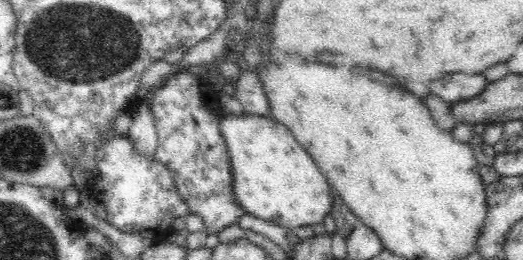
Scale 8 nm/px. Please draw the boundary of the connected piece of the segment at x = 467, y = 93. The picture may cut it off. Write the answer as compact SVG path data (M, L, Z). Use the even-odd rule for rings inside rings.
M444 73L432 79L429 84L431 94L449 104L464 102L478 96L487 87L483 73Z

